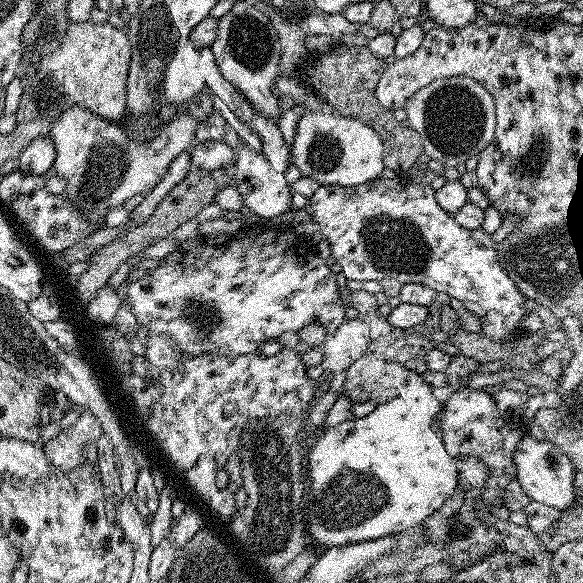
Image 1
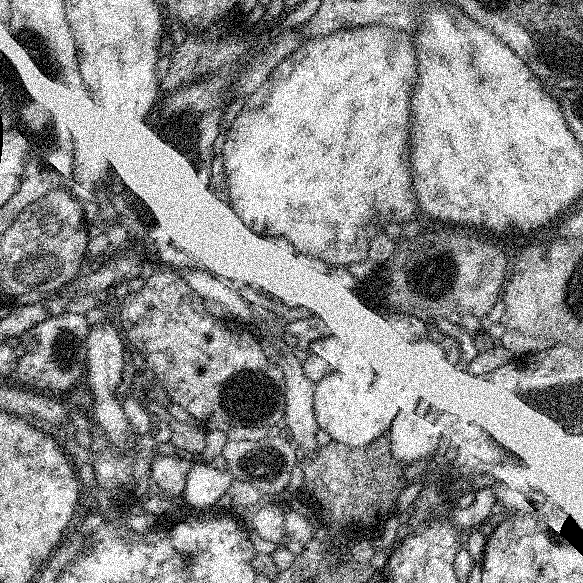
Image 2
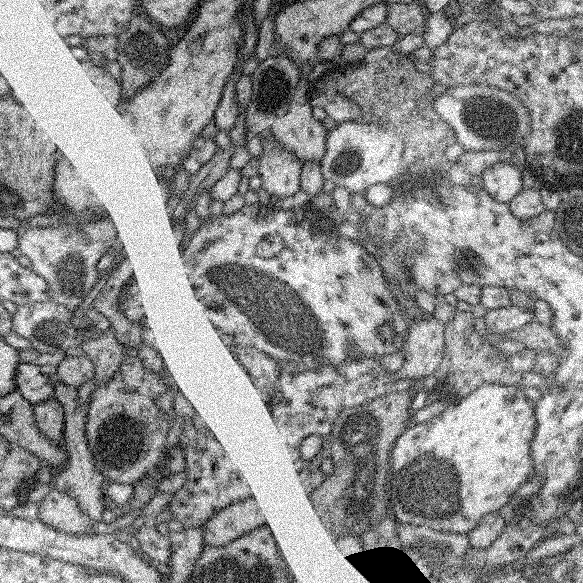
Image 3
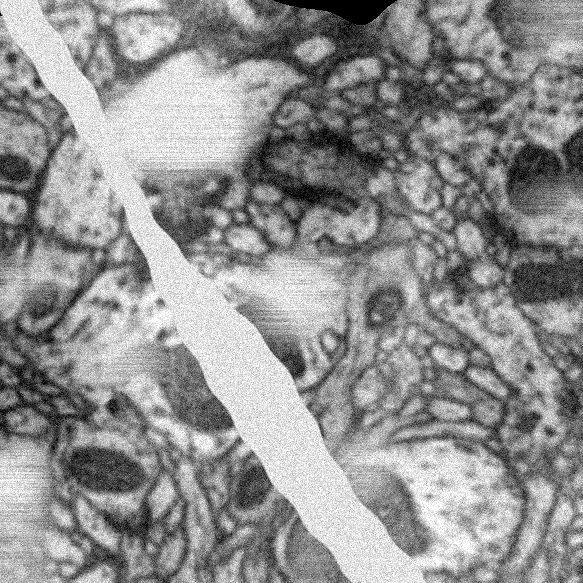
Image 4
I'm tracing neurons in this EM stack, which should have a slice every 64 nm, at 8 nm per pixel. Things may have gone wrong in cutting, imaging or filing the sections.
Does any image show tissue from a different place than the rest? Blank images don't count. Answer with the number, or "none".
2

